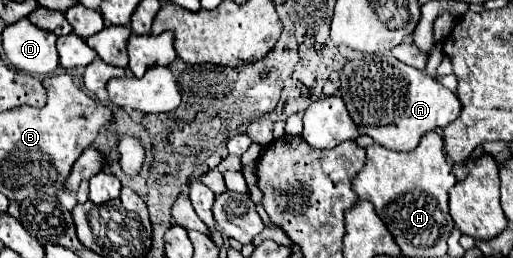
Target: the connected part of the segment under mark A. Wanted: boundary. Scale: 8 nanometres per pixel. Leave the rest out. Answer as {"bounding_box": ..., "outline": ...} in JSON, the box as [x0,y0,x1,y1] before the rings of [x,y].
{"bounding_box":[341,55,461,151],"outline":[[[365,55],[347,63],[341,71],[341,97],[361,133],[393,151],[413,151],[423,133],[447,127],[459,117],[461,103],[425,71],[397,61],[393,55]]]}

